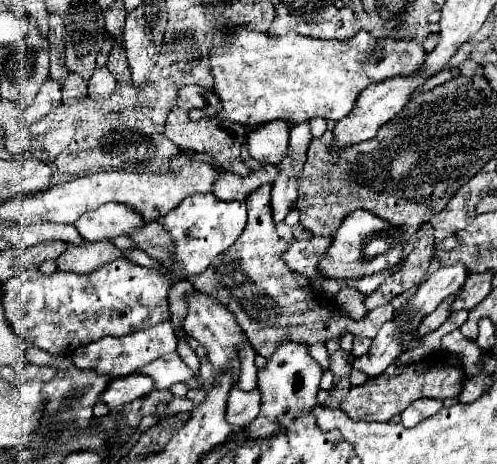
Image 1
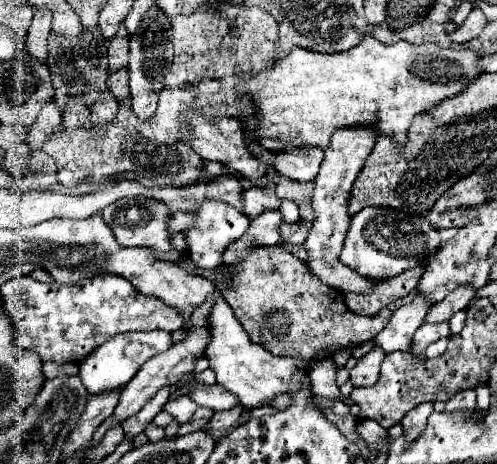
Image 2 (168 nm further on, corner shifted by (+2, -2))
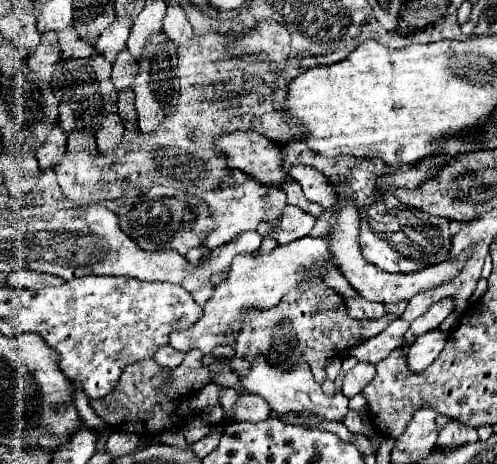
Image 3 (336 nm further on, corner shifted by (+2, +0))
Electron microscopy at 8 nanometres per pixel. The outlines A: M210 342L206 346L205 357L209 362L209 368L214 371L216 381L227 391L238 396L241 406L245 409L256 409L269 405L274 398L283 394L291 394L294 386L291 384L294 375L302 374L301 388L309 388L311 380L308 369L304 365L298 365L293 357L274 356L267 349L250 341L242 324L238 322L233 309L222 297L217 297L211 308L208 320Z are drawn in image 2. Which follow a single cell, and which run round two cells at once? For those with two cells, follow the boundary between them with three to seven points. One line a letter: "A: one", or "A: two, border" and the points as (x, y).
A: one

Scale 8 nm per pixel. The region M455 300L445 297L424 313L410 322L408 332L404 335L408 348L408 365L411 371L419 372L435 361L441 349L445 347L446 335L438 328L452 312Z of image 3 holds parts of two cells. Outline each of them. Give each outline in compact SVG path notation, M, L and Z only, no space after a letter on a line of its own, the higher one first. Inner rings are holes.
M451 297L433 303L426 313L410 322L408 332L404 335L407 346L411 346L420 334L438 328L440 323L455 311L455 307L455 300Z
M439 328L420 334L408 348L410 370L419 372L433 363L441 349L444 349L446 337Z

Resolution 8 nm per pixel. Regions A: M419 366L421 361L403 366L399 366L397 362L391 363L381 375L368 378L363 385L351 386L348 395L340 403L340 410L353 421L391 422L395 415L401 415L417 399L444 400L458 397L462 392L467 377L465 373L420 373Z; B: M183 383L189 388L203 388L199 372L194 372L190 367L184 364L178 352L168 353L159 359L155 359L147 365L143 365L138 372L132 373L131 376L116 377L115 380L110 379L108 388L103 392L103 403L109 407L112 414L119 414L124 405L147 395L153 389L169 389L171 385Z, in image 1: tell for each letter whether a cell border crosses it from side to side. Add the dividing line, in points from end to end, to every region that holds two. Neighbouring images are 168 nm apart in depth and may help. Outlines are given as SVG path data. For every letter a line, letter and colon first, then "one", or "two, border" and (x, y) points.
A: one
B: two, border (136, 372), (147, 374), (155, 387)

